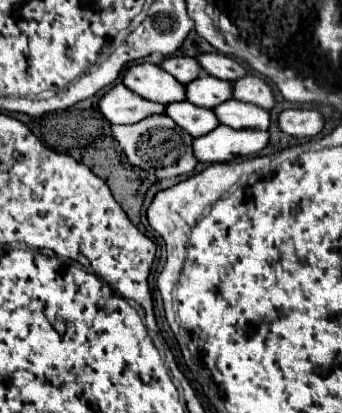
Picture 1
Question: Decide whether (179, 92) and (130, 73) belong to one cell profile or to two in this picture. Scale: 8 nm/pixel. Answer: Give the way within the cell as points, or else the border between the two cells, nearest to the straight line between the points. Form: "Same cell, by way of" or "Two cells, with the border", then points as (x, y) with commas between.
Same cell, by way of (134, 86)

